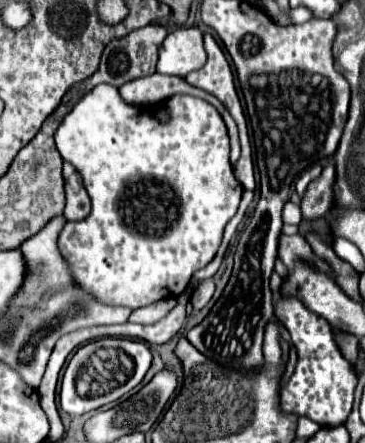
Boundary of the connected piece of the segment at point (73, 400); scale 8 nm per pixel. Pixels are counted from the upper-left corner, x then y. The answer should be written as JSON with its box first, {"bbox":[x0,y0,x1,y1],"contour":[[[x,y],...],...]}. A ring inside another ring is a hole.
{"bbox":[59,337,151,415],"contour":[[[103,337],[93,343],[87,343],[73,355],[73,359],[65,369],[59,393],[61,409],[69,415],[83,415],[111,401],[117,401],[121,395],[125,395],[127,391],[131,391],[135,385],[141,383],[149,367],[151,367],[151,351],[143,341]],[[95,351],[107,351],[107,355],[99,355]]]}

